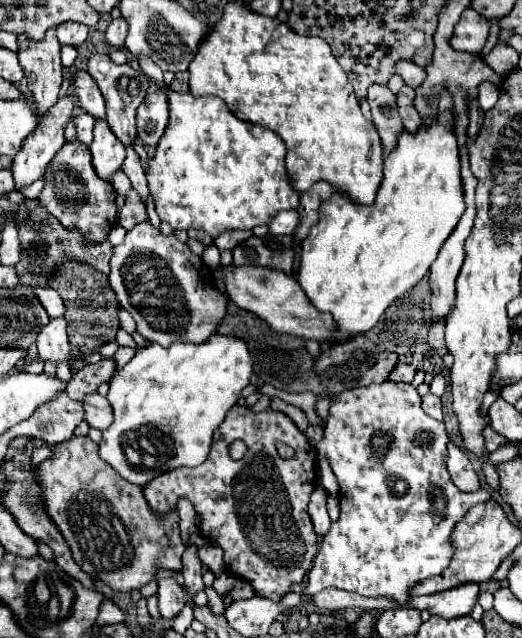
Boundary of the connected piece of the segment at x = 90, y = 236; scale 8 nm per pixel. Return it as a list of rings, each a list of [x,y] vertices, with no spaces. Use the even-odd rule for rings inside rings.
[[[66,142],[60,152],[50,160],[44,176],[44,188],[38,196],[40,204],[58,218],[66,228],[74,228],[82,232],[84,244],[100,244],[108,238],[110,228],[118,220],[116,208],[116,192],[112,192],[112,184],[102,180],[92,166],[92,156],[86,144],[82,142]]]

